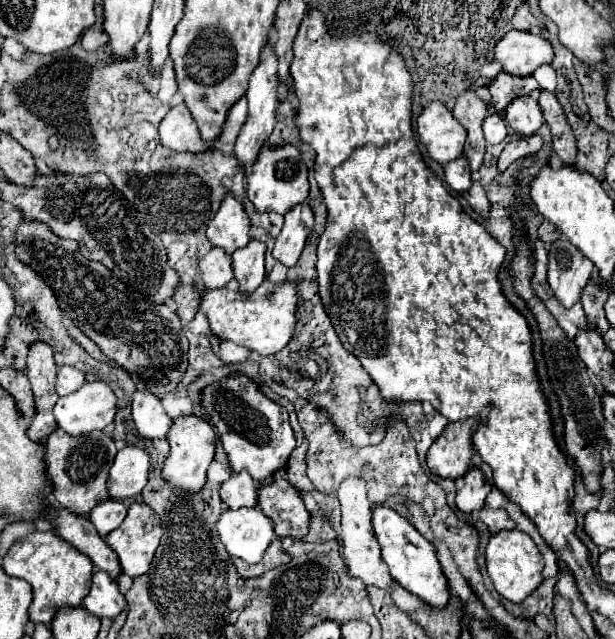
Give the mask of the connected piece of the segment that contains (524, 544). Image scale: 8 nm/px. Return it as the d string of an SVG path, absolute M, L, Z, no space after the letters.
M500 530L500 532L492 534L492 538L486 546L486 570L494 582L494 588L504 598L508 598L510 602L522 602L542 584L544 558L542 558L536 542L528 534L524 534L520 530Z

